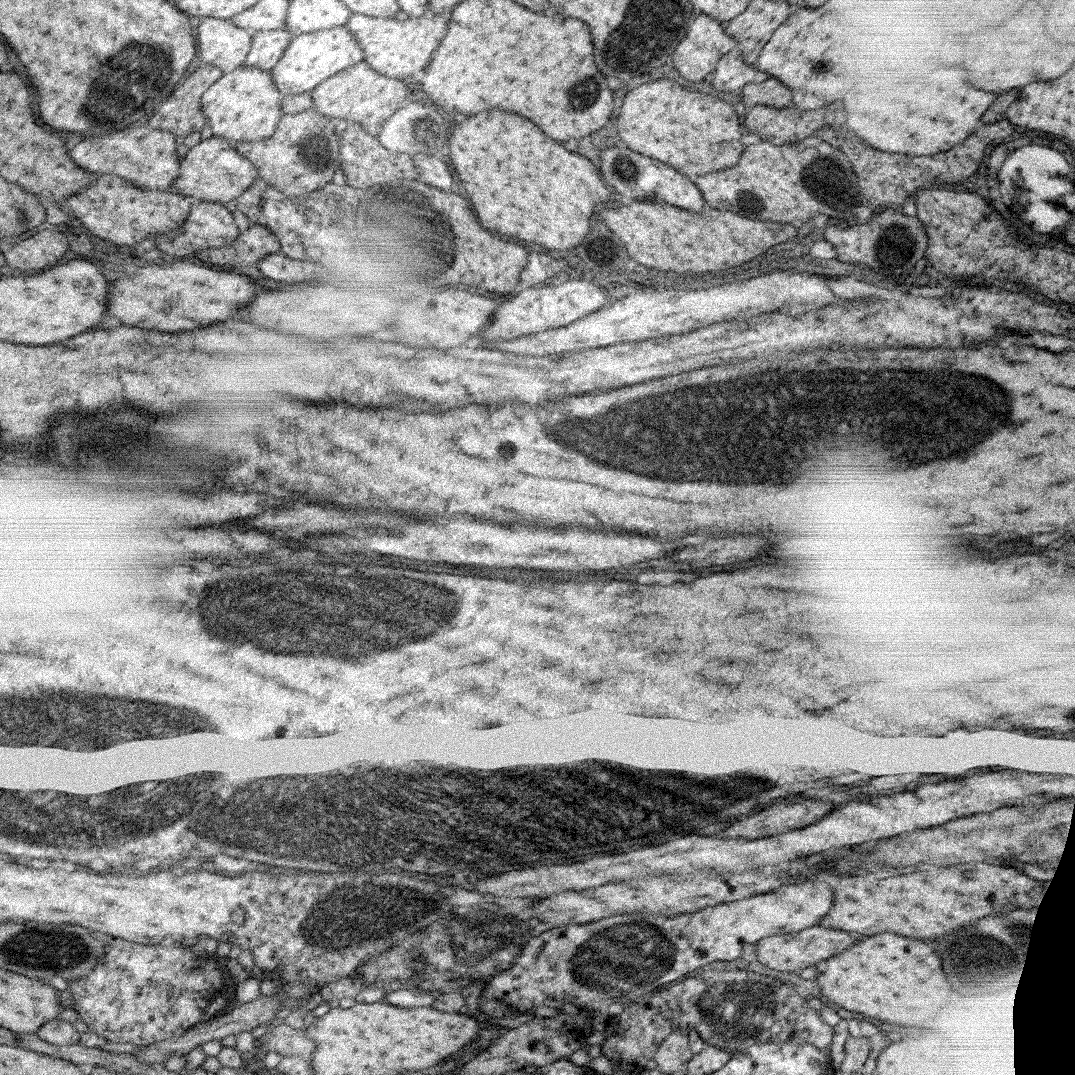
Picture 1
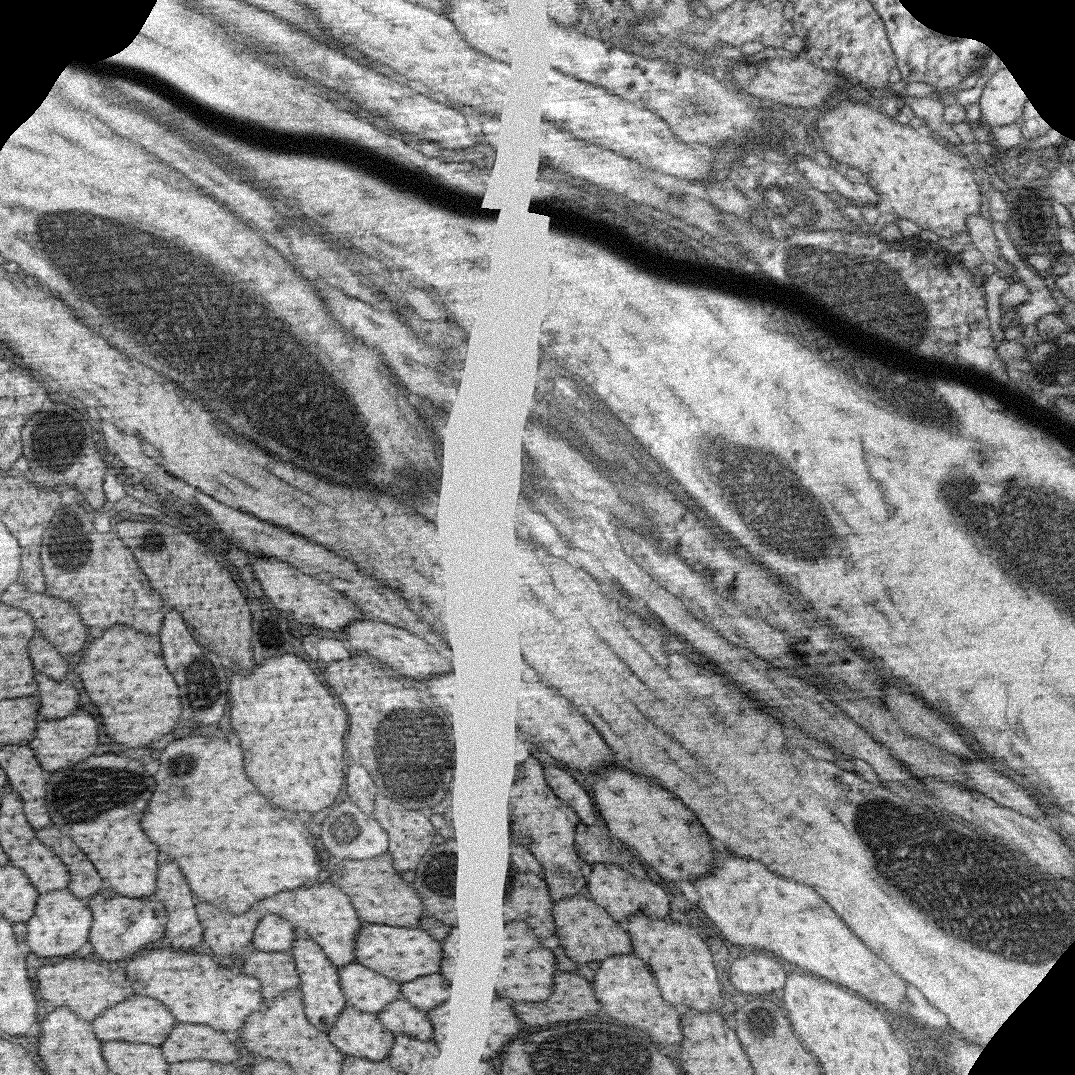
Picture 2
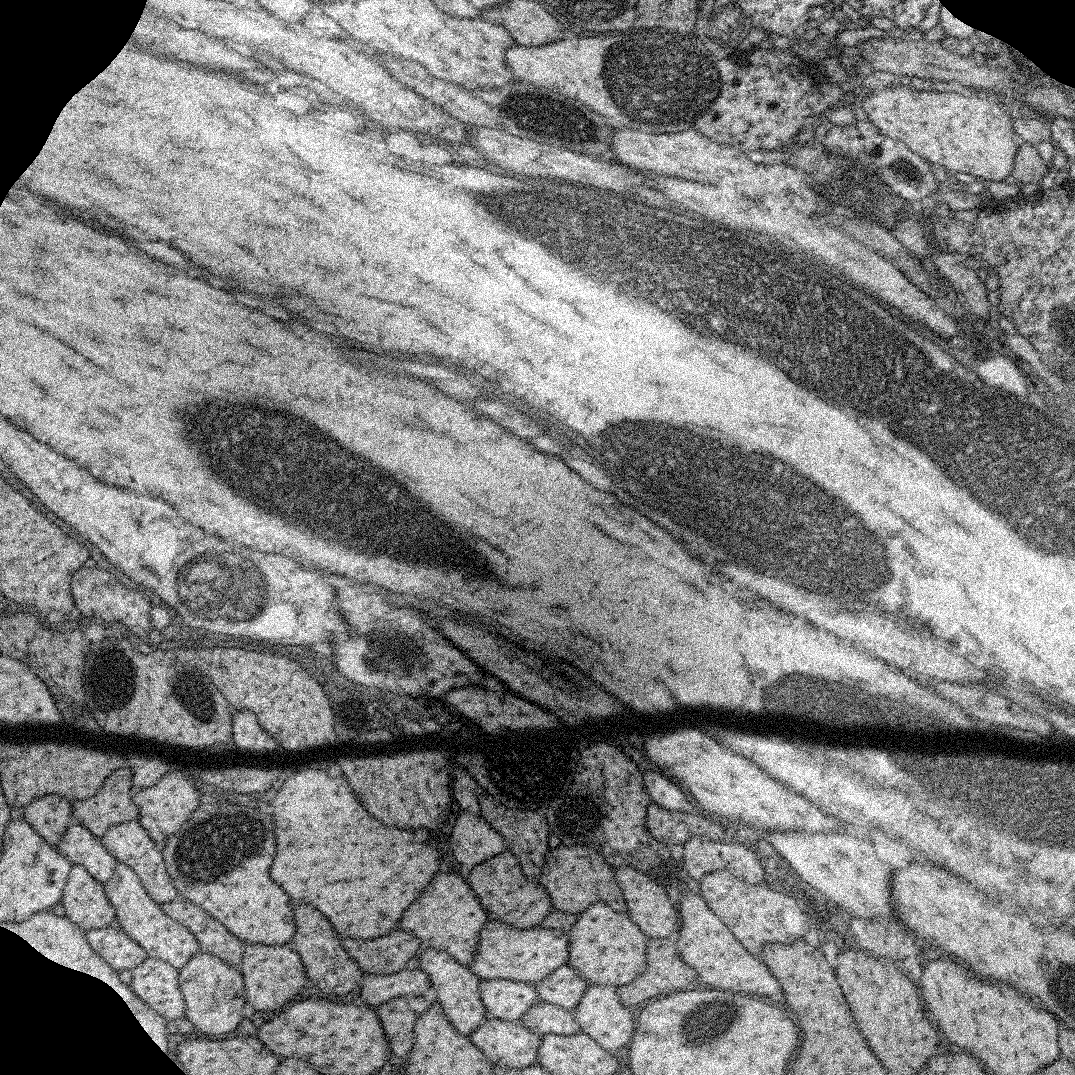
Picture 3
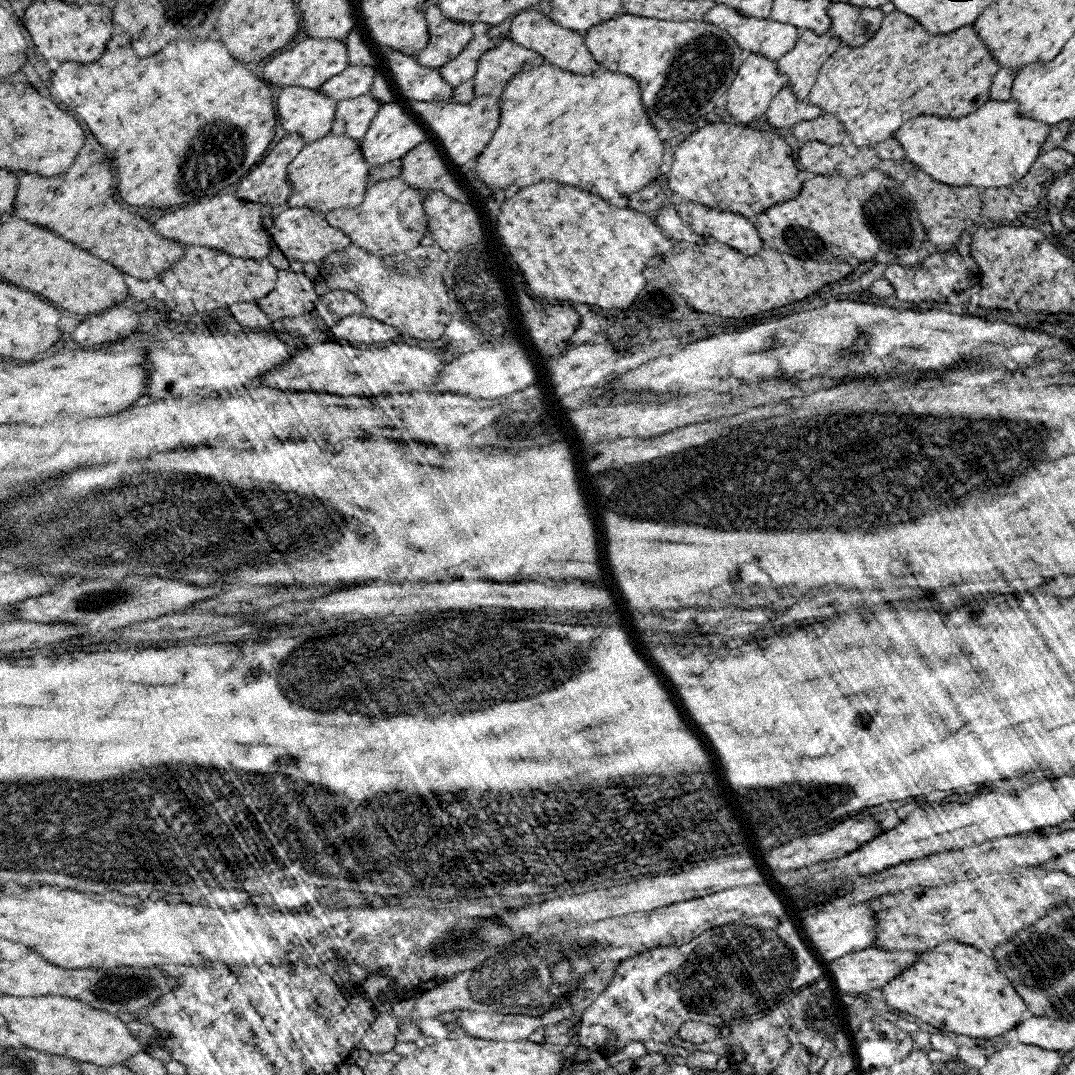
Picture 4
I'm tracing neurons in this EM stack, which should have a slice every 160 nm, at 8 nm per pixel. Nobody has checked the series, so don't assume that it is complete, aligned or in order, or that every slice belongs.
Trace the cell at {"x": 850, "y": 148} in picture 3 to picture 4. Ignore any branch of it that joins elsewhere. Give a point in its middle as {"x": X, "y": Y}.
{"x": 497, "y": 1027}

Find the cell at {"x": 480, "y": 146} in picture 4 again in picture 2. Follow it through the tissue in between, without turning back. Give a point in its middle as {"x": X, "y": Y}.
{"x": 326, "y": 914}

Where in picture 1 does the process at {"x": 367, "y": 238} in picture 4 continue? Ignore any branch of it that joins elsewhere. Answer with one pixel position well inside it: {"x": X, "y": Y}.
{"x": 305, "y": 154}

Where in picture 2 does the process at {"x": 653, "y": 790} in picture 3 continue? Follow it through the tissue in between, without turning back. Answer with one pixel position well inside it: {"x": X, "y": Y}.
{"x": 566, "y": 785}

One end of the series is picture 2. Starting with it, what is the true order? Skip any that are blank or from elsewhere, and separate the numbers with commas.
2, 1, 4, 3

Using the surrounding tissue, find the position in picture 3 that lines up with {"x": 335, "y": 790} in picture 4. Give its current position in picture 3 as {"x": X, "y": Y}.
{"x": 907, "y": 441}

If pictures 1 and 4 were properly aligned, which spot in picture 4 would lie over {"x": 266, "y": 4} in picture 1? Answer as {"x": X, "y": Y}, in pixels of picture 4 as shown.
{"x": 340, "y": 74}

